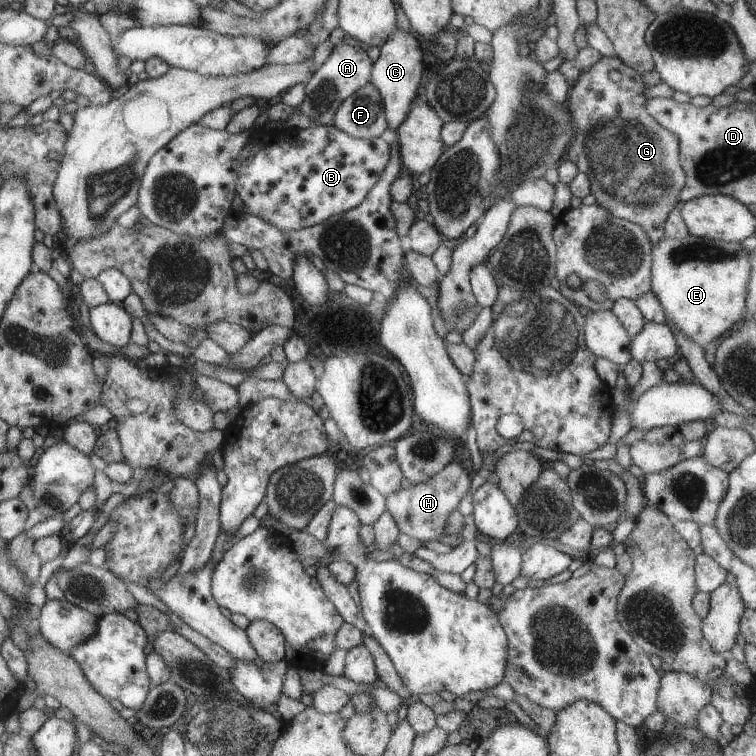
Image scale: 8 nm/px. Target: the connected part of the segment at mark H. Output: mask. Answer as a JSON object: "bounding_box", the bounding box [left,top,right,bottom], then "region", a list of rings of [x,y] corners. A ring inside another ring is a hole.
{"bounding_box":[385,462,471,543],"region":[[[451,462],[441,468],[428,480],[411,485],[408,490],[400,489],[385,497],[386,511],[393,518],[399,533],[421,540],[423,543],[435,540],[442,534],[448,514],[457,510],[459,500],[468,491],[471,473],[466,472],[457,462]]]}

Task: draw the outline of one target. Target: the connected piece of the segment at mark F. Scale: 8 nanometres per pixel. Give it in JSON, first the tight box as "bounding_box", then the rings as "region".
{"bounding_box":[333,82,387,139],"region":[[[367,82],[345,98],[333,116],[333,127],[357,139],[380,137],[387,131],[379,92]]]}

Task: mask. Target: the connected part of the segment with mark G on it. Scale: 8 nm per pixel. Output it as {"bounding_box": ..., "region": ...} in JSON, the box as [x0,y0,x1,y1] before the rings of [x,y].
{"bounding_box":[563,56,685,244],"region":[[[615,56],[601,57],[593,67],[583,70],[568,93],[567,106],[576,134],[563,157],[589,178],[590,194],[595,197],[598,206],[610,216],[641,226],[653,244],[665,237],[665,218],[671,209],[679,207],[676,197],[685,182],[684,172],[678,164],[677,138],[644,110],[644,89],[640,75]]]}

